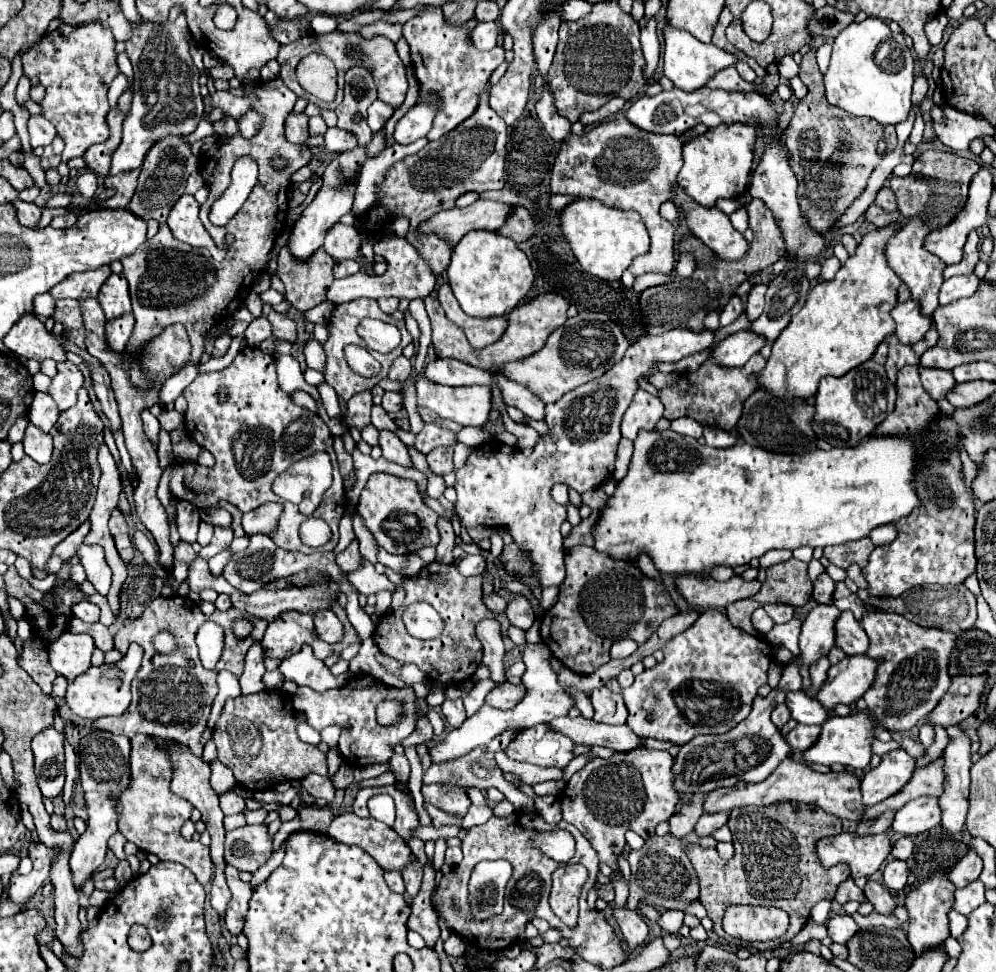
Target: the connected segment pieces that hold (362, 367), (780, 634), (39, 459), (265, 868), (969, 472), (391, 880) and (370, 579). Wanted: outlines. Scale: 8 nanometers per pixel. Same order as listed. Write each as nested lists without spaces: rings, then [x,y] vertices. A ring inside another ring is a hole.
[[[346,345],[344,353],[346,353],[348,365],[350,365],[356,373],[360,373],[360,375],[364,375],[364,377],[372,377],[372,375],[376,375],[376,373],[380,371],[380,363],[378,363],[364,347]]]
[[[794,617],[790,623],[784,623],[784,625],[774,625],[772,627],[772,633],[766,635],[766,639],[774,645],[784,645],[786,649],[792,651],[794,657],[800,655],[800,649],[798,649],[798,635],[800,635],[800,627],[802,627],[802,619],[800,617]]]
[[[30,423],[24,433],[24,453],[36,463],[48,463],[52,455],[52,437]]]
[[[282,845],[282,847],[280,847],[280,849],[278,849],[278,851],[276,851],[276,853],[274,853],[274,855],[272,855],[256,873],[254,873],[254,875],[252,875],[250,885],[252,885],[252,887],[260,885],[260,883],[262,883],[262,881],[264,881],[280,863],[282,863],[282,857],[284,857],[284,845]]]
[[[964,449],[960,451],[960,459],[962,462],[962,472],[964,475],[964,483],[967,487],[971,487],[972,481],[977,474],[977,467],[975,463],[970,460],[968,454]]]
[[[388,871],[384,873],[384,879],[386,879],[386,885],[396,891],[396,893],[404,893],[404,881],[402,881],[402,875],[398,871]]]
[[[364,561],[364,565],[358,571],[348,573],[348,579],[360,593],[378,593],[378,591],[394,593],[396,591],[396,585],[388,581],[386,575],[378,575],[370,561]]]

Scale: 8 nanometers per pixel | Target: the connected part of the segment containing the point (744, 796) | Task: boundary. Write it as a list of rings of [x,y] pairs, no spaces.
[[[786,757],[760,783],[740,781],[734,787],[712,791],[704,801],[704,811],[714,811],[714,813],[716,811],[732,811],[734,807],[740,807],[740,805],[772,805],[776,801],[792,801],[792,799],[820,805],[828,813],[832,813],[840,819],[856,821],[856,823],[860,823],[860,819],[864,817],[864,811],[866,811],[866,805],[862,803],[862,795],[860,795],[860,777],[856,773],[852,773],[848,769],[842,773],[834,773],[834,771],[816,773],[800,763],[794,763],[790,757]]]

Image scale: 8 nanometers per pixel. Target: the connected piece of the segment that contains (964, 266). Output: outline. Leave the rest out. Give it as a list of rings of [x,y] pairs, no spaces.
[[[970,231],[968,241],[964,245],[964,257],[962,257],[962,261],[956,263],[956,265],[946,267],[944,279],[950,279],[954,275],[968,275],[968,273],[972,273],[974,267],[976,267],[976,263],[978,263],[978,259],[980,259],[978,257],[978,233]]]

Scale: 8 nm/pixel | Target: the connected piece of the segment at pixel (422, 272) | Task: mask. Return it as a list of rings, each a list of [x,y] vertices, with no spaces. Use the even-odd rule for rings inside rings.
[[[378,235],[374,241],[374,247],[378,249],[376,253],[382,253],[382,257],[388,263],[388,269],[384,275],[368,275],[364,271],[358,271],[356,275],[336,279],[332,283],[332,289],[328,289],[328,301],[334,305],[346,303],[352,299],[360,297],[370,297],[370,299],[380,299],[380,297],[396,297],[396,299],[426,299],[434,291],[434,279],[436,275],[420,261],[420,255],[408,245],[408,241],[402,241],[402,237],[396,235]]]

